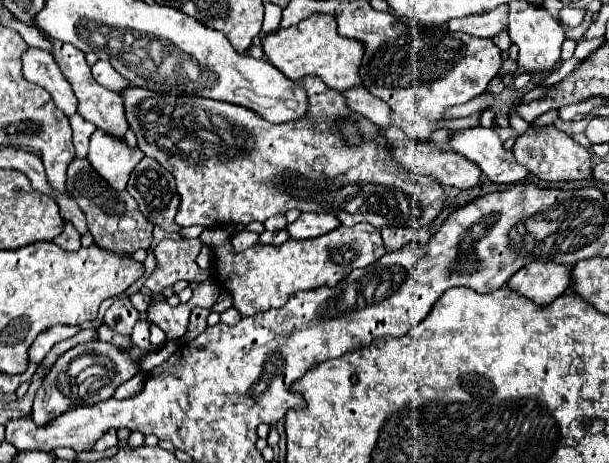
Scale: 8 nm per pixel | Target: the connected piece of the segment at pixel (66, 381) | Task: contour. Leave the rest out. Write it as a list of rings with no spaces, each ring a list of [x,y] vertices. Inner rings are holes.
[[[88,341],[80,343],[72,349],[68,349],[64,355],[56,359],[52,369],[46,373],[42,387],[38,389],[34,397],[34,409],[32,409],[32,421],[36,425],[48,425],[52,419],[68,411],[76,405],[94,405],[104,399],[110,399],[118,385],[132,379],[134,375],[142,373],[140,359],[150,351],[142,351],[140,347],[132,345],[130,349],[120,349],[112,343],[104,341]]]

